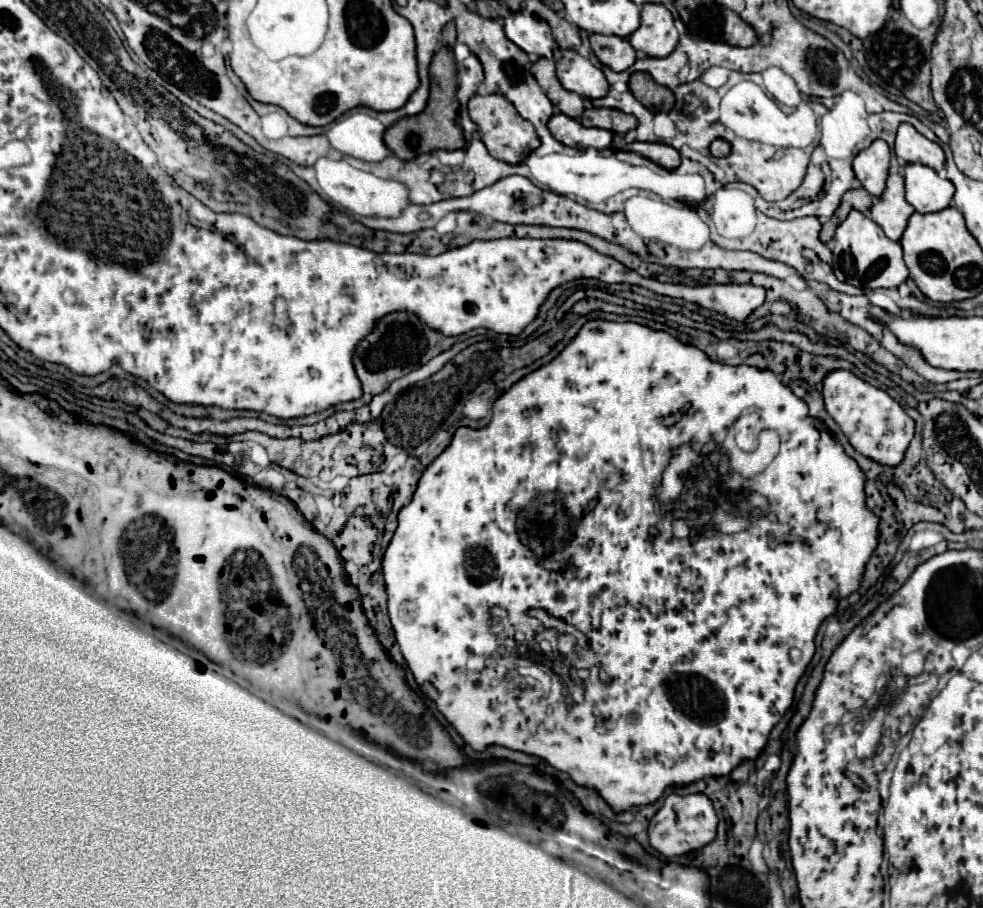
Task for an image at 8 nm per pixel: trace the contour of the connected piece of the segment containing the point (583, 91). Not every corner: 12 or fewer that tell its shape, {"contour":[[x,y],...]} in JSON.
{"contour":[[556,47],[558,79],[580,97],[598,99],[610,85],[580,53]]}

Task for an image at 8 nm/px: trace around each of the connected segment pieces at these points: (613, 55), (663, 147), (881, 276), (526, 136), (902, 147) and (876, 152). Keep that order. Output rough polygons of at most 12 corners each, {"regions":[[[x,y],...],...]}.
{"regions":[[[590,35],[600,63],[624,71],[636,51],[624,37]],[[630,143],[644,155],[668,171],[680,165],[680,153],[666,143]],[[852,209],[830,243],[834,273],[860,289],[908,279],[902,245]],[[474,95],[468,115],[490,155],[518,165],[540,139],[504,95]],[[910,123],[898,127],[896,157],[944,171],[944,151]],[[882,139],[852,161],[856,179],[874,197],[886,187],[890,147]]]}

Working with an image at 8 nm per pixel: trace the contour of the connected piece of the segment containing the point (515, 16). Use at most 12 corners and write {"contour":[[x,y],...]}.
{"contour":[[510,13],[508,39],[526,53],[552,57],[554,37],[544,19]]}

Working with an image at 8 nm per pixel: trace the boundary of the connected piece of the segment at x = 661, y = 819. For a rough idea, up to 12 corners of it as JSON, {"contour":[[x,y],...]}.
{"contour":[[672,793],[650,845],[676,857],[708,845],[718,817],[704,793]]}

